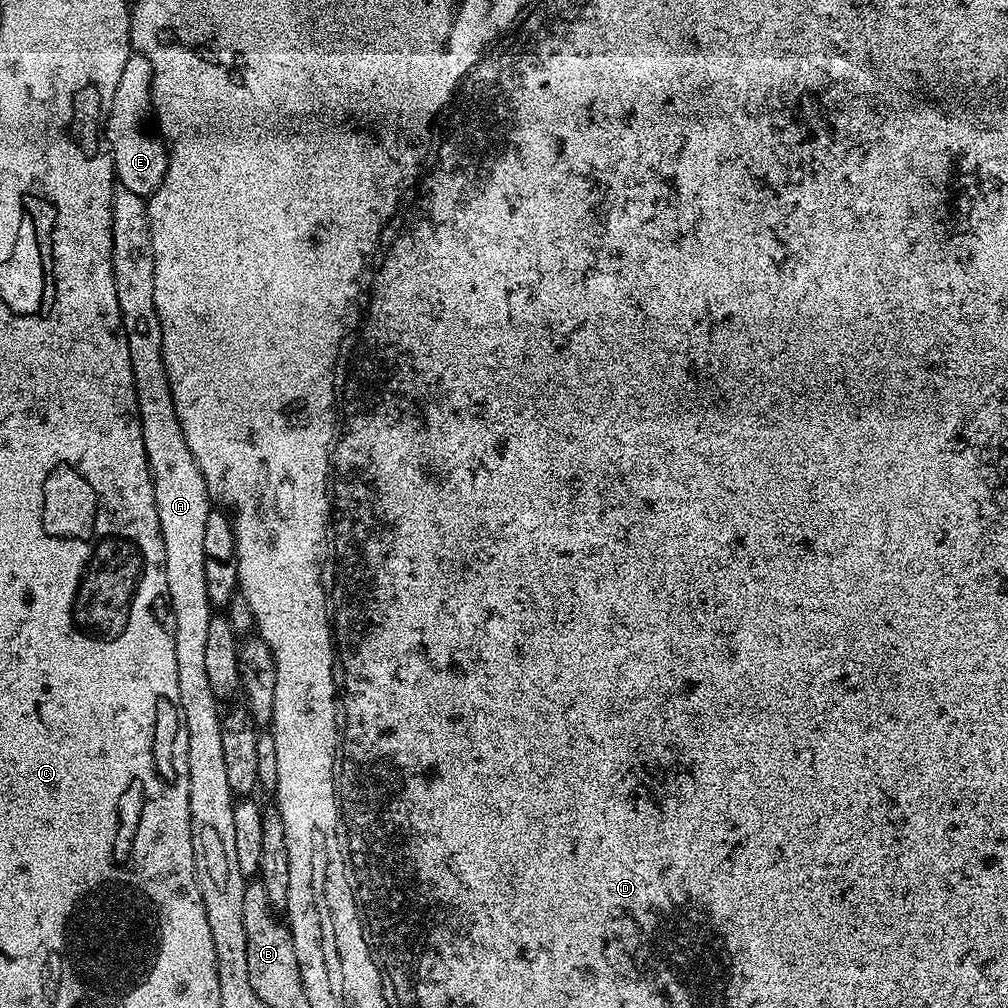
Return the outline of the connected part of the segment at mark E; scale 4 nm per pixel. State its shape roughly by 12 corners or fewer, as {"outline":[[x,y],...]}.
{"outline":[[128,56],[104,122],[117,181],[145,198],[168,169],[146,132],[150,62]]}

